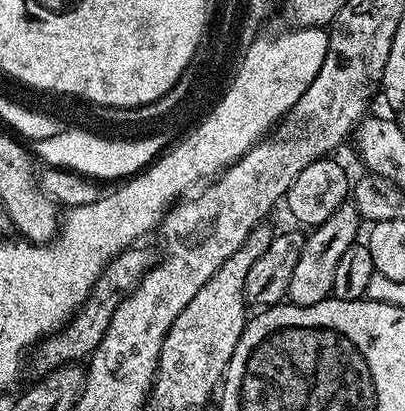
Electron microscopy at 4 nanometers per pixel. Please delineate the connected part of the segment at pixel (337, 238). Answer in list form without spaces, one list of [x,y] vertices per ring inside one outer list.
[[[346,203],[333,212],[331,219],[316,226],[306,236],[303,255],[299,255],[299,263],[295,263],[295,271],[291,274],[287,297],[292,304],[314,305],[330,300],[339,259],[346,254],[349,247],[359,241],[357,232],[360,231],[361,225],[363,226],[363,218],[357,214],[356,207],[352,203]]]

